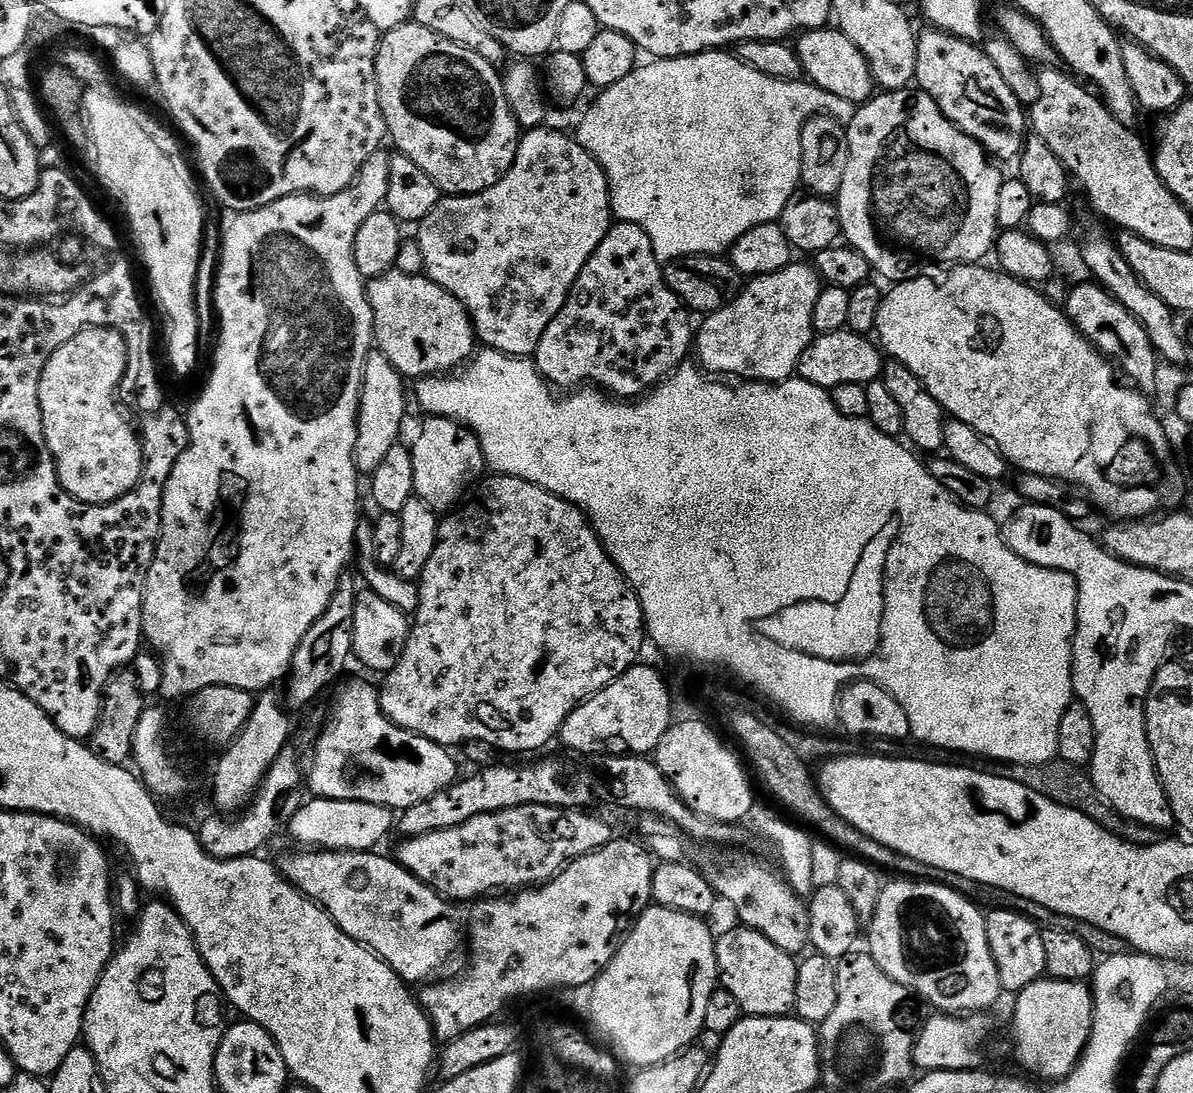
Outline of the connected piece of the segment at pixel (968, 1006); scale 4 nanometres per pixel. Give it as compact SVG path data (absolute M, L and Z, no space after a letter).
M903 878L891 882L885 883L878 910L870 922L872 933L868 936L867 947L878 966L882 966L894 982L907 988L913 997L921 996L937 1013L949 1016L987 1013L987 1008L994 1007L996 999L1002 996L1002 989L998 966L992 957L986 934L988 922L985 913L973 901L950 890L945 884Z

